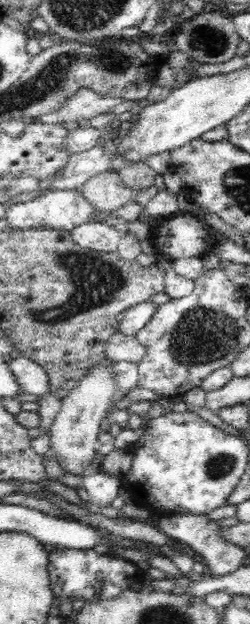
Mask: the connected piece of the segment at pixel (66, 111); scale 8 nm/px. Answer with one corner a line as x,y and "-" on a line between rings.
83,88
75,95
67,97
61,107
51,111
49,115
43,115
39,119
43,123
56,123
66,121
78,121
79,118
89,121
101,113
136,112
142,110
148,104
146,99
135,101
125,101
113,97
101,97
98,93
90,89

